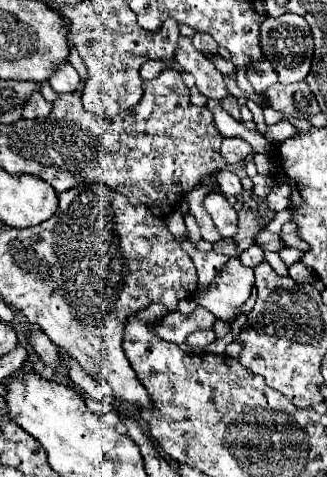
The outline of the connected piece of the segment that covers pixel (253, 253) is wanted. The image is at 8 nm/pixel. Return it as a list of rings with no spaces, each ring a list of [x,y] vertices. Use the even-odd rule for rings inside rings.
[[[251,246],[251,248],[247,248],[243,254],[241,254],[241,258],[239,258],[245,266],[251,266],[251,268],[255,268],[257,264],[261,264],[263,262],[263,250],[259,248],[259,246]]]

